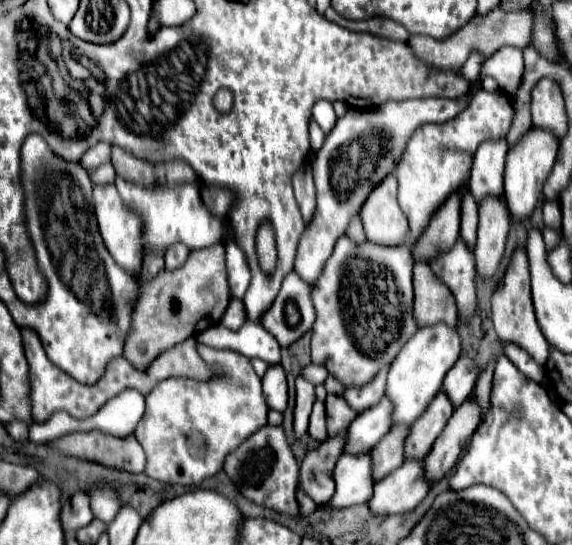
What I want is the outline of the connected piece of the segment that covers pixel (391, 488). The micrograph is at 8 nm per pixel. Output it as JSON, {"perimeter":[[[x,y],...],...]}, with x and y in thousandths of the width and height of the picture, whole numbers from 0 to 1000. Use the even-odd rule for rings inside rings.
{"perimeter":[[[706,846],[678,875],[654,886],[654,905],[643,930],[654,945],[713,941],[724,938],[724,930],[745,912],[748,897],[738,850]]]}

